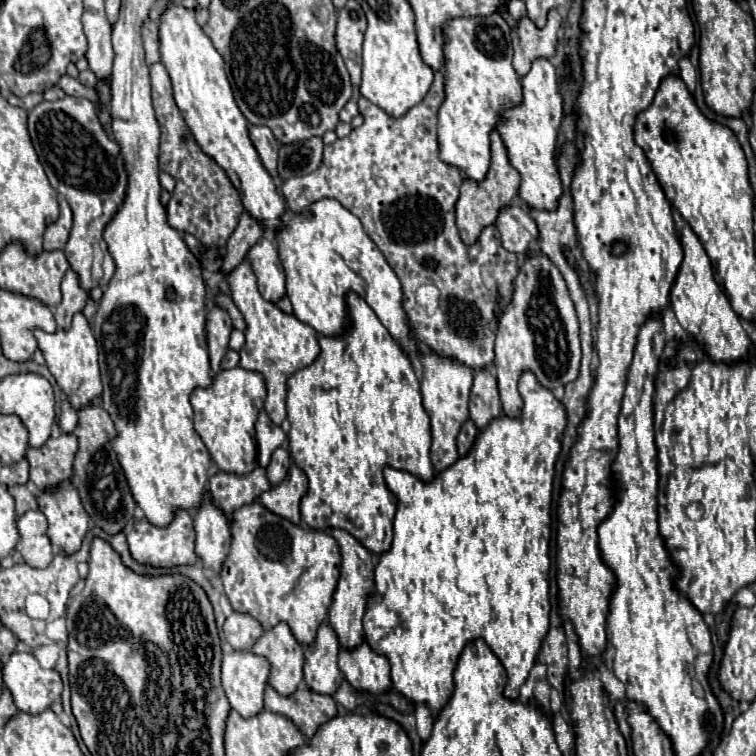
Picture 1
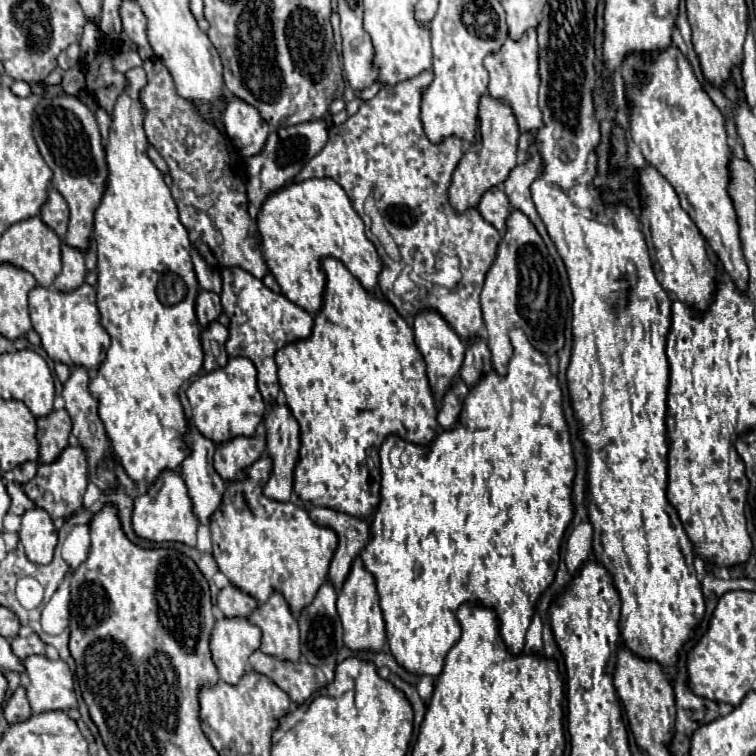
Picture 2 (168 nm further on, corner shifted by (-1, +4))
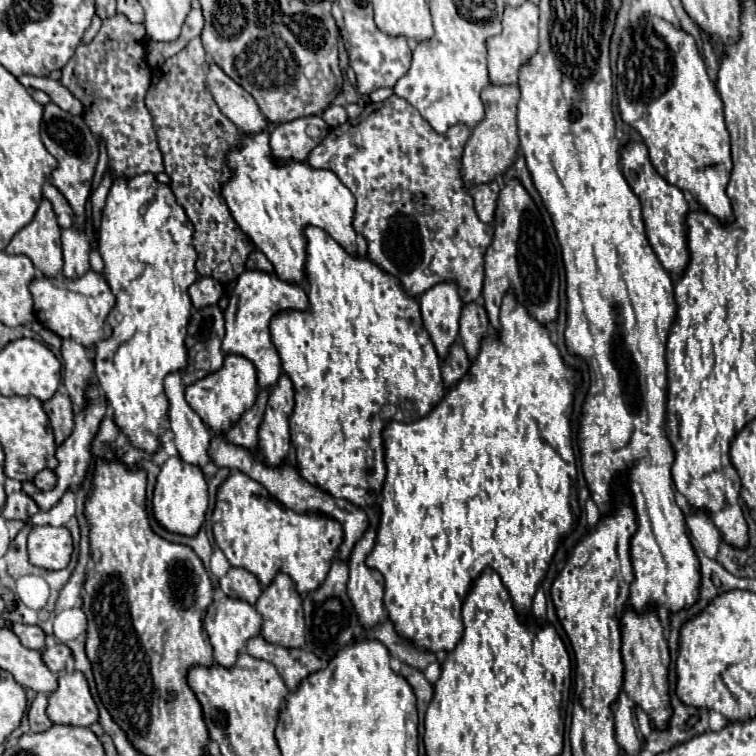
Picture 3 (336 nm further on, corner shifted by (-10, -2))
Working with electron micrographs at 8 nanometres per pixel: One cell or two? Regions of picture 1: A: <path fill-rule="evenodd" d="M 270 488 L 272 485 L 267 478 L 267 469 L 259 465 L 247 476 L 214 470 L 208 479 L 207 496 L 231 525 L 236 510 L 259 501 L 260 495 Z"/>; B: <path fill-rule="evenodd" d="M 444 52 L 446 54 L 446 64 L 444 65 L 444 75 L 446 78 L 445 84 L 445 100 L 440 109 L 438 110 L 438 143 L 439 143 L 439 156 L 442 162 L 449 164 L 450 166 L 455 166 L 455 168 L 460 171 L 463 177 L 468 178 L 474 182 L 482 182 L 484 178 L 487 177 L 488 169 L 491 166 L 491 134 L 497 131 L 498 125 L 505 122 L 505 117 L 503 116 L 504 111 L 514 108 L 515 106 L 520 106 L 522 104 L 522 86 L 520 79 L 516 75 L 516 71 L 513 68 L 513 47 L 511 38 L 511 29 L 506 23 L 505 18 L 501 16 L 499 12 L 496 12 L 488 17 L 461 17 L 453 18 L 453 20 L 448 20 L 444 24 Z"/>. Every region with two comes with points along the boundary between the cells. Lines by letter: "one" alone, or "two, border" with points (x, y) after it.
A: one
B: one

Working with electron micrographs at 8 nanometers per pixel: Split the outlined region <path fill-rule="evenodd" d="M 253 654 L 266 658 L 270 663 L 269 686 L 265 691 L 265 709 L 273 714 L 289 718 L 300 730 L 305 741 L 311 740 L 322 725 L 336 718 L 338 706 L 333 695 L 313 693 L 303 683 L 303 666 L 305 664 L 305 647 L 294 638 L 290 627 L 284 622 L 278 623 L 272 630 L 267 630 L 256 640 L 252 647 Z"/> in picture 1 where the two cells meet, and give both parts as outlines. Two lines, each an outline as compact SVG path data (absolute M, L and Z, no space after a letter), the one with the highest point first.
M284 622L265 631L256 640L252 652L270 663L268 682L280 696L290 696L304 684L305 647L296 641L290 627Z
M305 684L287 697L280 696L269 685L264 695L265 709L289 718L305 741L311 740L322 725L337 717L338 706L334 700L333 695L313 693Z

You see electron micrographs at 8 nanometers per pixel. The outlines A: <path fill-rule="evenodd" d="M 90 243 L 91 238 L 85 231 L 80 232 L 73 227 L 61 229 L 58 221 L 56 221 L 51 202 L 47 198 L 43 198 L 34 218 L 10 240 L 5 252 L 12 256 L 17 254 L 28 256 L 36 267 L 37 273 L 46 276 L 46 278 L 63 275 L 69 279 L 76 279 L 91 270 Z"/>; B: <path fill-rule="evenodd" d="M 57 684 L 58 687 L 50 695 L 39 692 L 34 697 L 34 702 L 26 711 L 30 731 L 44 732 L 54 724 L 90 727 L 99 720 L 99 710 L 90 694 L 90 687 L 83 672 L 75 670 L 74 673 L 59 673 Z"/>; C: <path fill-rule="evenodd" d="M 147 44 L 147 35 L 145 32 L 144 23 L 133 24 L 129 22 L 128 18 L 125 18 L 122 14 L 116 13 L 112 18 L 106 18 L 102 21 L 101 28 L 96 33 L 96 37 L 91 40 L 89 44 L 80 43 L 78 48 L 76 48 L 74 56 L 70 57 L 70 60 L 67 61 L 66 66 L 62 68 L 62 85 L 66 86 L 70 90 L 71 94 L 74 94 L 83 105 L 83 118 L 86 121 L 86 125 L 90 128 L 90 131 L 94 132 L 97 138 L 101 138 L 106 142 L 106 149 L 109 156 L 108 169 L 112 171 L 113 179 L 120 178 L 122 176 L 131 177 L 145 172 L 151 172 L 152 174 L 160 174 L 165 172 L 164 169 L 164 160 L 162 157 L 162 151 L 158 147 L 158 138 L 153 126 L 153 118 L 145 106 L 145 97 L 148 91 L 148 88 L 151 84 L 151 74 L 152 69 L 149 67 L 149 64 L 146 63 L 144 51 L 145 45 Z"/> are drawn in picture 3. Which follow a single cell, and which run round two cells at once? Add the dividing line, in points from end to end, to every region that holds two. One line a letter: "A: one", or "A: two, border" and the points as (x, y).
A: two, border (61, 229), (62, 252), (61, 274)
B: two, border (47, 695), (45, 714), (53, 724)
C: one

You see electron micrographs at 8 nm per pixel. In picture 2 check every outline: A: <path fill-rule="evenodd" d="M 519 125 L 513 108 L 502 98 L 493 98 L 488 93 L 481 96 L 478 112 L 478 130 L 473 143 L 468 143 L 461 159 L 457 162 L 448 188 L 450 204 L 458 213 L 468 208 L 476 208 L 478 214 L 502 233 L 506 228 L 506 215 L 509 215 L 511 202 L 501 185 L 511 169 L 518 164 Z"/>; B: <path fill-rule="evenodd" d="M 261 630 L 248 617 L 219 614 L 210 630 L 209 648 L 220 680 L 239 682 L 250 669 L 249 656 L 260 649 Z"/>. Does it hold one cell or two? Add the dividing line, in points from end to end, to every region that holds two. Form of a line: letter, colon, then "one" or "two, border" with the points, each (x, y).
A: two, border (500, 186), (490, 186), (480, 196), (476, 207)
B: one

